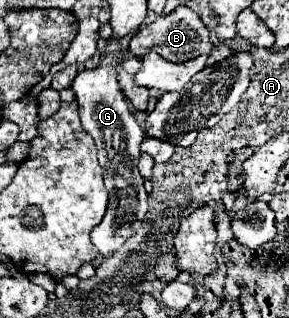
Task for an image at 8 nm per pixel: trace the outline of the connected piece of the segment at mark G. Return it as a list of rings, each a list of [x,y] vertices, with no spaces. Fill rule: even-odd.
[[[117,39],[107,45],[107,57],[95,69],[77,73],[73,81],[73,91],[79,103],[79,117],[83,129],[95,139],[99,149],[99,165],[105,169],[105,187],[109,191],[109,207],[103,221],[93,229],[91,241],[103,257],[113,255],[143,223],[147,213],[147,193],[143,187],[143,177],[139,175],[139,145],[143,143],[143,129],[137,125],[133,113],[129,111],[127,97],[119,89],[117,67],[123,61],[123,47]]]

